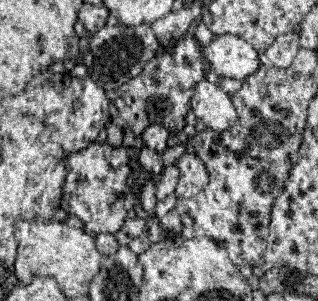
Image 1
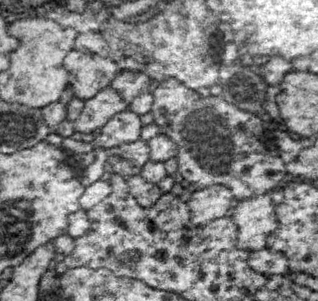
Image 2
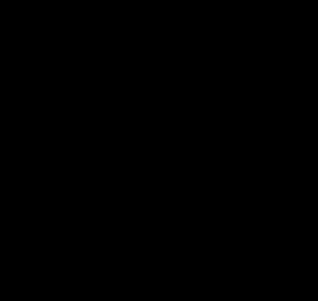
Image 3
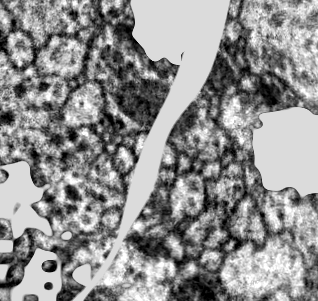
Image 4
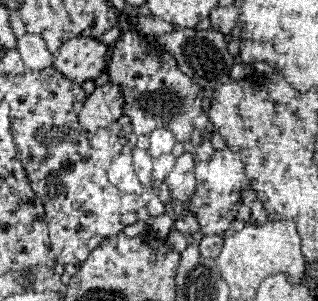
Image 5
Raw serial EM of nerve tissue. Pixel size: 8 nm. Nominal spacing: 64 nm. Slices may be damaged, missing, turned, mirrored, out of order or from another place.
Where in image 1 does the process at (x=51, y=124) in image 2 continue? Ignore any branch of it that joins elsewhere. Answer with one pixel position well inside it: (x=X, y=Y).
(x=106, y=244)

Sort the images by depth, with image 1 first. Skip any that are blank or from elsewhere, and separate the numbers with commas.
1, 5, 4, 2

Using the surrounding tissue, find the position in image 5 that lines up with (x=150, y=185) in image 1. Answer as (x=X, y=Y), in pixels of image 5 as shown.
(x=167, y=185)

